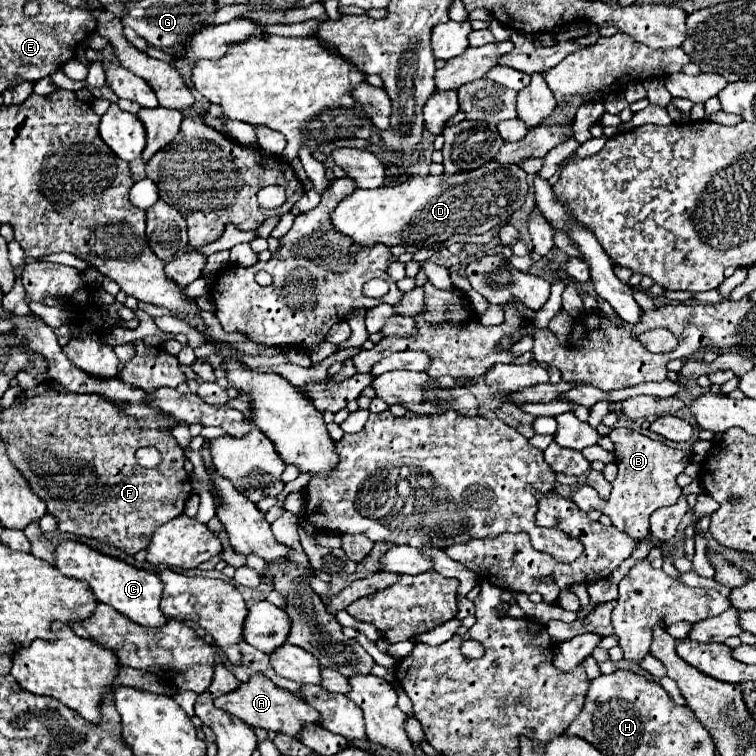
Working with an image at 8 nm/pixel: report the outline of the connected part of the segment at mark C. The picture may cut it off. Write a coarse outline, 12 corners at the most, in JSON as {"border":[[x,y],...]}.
{"border":[[58,541],[62,575],[98,601],[160,627],[162,583],[86,543]]}

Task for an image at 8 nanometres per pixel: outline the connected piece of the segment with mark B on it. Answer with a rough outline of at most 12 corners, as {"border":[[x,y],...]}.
{"border":[[614,427],[610,499],[584,483],[582,511],[602,507],[638,541],[650,515],[682,495],[676,477],[692,451]]}

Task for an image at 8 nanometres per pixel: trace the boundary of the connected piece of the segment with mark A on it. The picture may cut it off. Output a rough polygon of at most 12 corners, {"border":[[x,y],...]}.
{"border":[[254,673],[214,705],[250,727],[298,737],[320,715]]}

